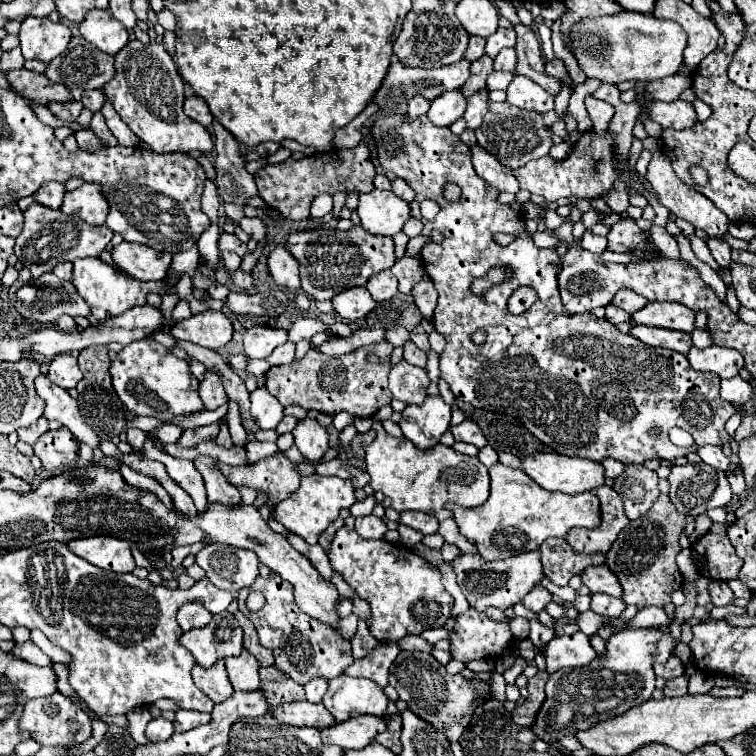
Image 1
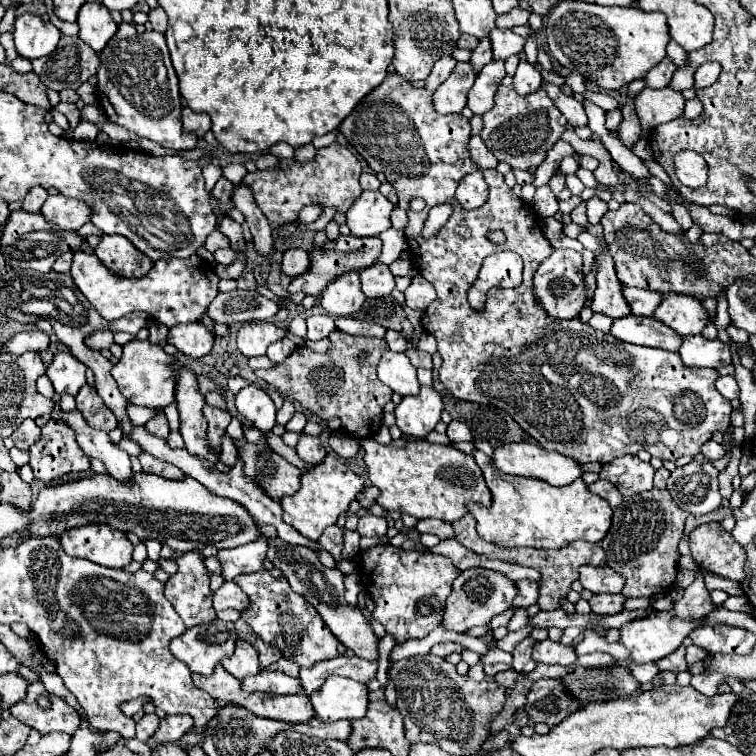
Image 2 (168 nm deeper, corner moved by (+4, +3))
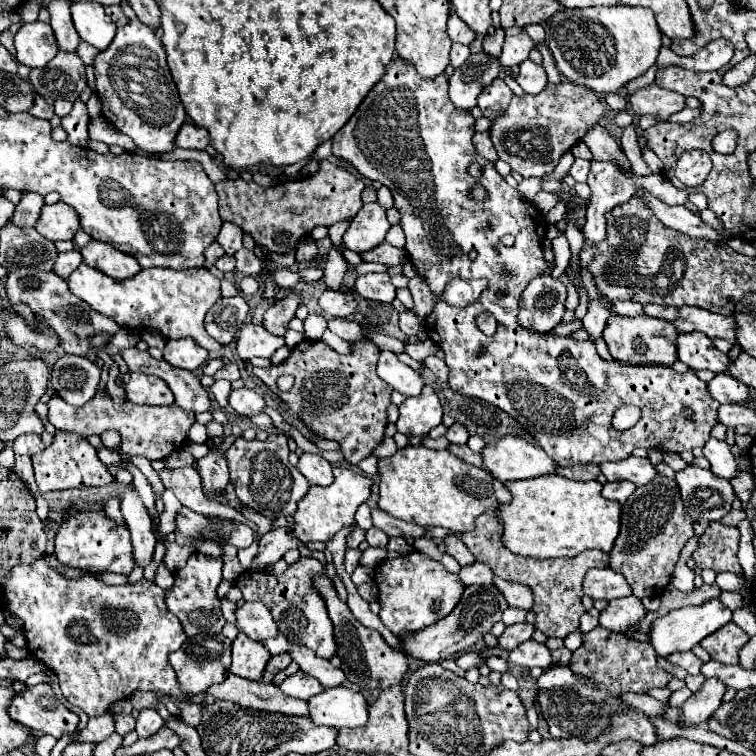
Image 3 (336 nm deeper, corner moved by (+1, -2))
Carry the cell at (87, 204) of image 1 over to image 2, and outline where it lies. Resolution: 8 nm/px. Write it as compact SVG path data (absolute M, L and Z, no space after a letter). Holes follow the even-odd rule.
M63 194L49 196L41 208L43 216L57 224L61 230L79 230L89 222L89 206L75 198L65 198Z

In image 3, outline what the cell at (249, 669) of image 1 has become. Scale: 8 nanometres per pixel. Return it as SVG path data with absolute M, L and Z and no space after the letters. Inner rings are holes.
M240 631L238 637L232 641L232 665L228 671L244 679L258 681L262 679L262 671L268 659L270 659L268 649Z

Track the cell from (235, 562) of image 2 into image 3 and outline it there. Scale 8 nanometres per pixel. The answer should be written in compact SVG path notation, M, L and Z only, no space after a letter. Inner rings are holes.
M290 527L272 529L266 535L262 535L260 545L258 545L258 555L252 563L252 569L262 571L262 569L274 565L276 561L280 561L286 551L298 549L298 547L300 547L300 541L294 537Z

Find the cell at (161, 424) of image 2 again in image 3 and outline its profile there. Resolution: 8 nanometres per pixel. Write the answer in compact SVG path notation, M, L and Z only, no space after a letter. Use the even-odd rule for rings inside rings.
M100 389L94 399L90 399L84 407L72 407L60 395L52 395L48 401L48 421L58 431L78 433L82 437L100 435L104 431L118 431L122 435L122 453L126 455L144 455L146 459L166 459L172 451L178 451L186 443L188 429L194 425L194 413L184 411L176 405L166 407L138 407L129 401L114 403L108 389Z

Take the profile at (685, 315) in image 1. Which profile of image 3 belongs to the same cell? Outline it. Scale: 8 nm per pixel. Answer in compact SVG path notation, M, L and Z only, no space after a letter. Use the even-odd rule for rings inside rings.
M680 307L680 315L674 321L674 327L682 333L690 331L702 331L710 339L720 337L730 341L732 345L736 343L736 321L732 317L724 317L700 307Z

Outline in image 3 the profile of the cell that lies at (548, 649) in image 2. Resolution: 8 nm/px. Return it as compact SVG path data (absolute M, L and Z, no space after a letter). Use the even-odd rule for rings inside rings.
M528 639L528 643L520 643L510 655L508 661L518 665L518 667L550 667L552 665L552 657L550 657L550 649L542 643L536 643L534 639Z

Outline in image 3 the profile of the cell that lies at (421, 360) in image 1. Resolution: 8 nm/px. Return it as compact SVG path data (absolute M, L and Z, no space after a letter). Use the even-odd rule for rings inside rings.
M432 355L432 357L428 357L424 363L426 363L426 367L428 367L440 381L446 381L446 379L448 379L450 369L448 369L448 365L446 365L444 359L438 359L436 355Z

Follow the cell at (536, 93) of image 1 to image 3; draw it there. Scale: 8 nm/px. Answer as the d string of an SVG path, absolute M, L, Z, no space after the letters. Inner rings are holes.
M526 59L520 63L520 75L516 81L526 93L540 93L540 91L544 91L548 77L546 77L546 71L542 65L536 65L530 59Z

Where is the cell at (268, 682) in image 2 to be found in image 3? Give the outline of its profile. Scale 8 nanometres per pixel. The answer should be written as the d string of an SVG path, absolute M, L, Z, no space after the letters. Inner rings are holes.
M302 671L290 675L282 685L280 689L290 695L290 697L298 697L298 699L310 699L318 693L324 691L324 687L320 687L320 683L316 683L316 679L312 679L310 675L304 675Z

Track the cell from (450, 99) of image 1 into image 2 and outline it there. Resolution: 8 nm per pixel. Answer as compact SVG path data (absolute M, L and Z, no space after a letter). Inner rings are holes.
M457 64L451 76L433 94L433 106L439 114L457 114L467 104L467 90L475 82L471 64Z

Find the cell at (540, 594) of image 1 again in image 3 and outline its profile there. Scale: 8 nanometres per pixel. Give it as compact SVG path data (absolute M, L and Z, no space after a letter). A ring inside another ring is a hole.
M494 577L492 583L496 585L496 589L504 595L506 603L510 607L522 607L522 609L532 609L532 591L522 585L522 583L514 583L514 581L504 581L500 577Z

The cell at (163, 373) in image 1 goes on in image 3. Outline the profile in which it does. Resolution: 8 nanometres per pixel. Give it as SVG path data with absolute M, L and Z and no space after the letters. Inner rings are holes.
M130 373L130 381L126 385L126 397L134 405L172 405L170 387L152 375Z

